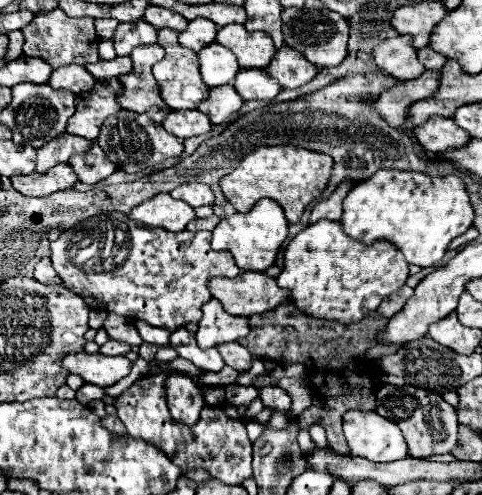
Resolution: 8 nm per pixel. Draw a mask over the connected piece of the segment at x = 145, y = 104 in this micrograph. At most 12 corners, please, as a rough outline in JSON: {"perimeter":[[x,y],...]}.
{"perimeter":[[136,48],[134,72],[120,78],[124,110],[144,112],[154,122],[170,114],[152,66],[164,48]]}

